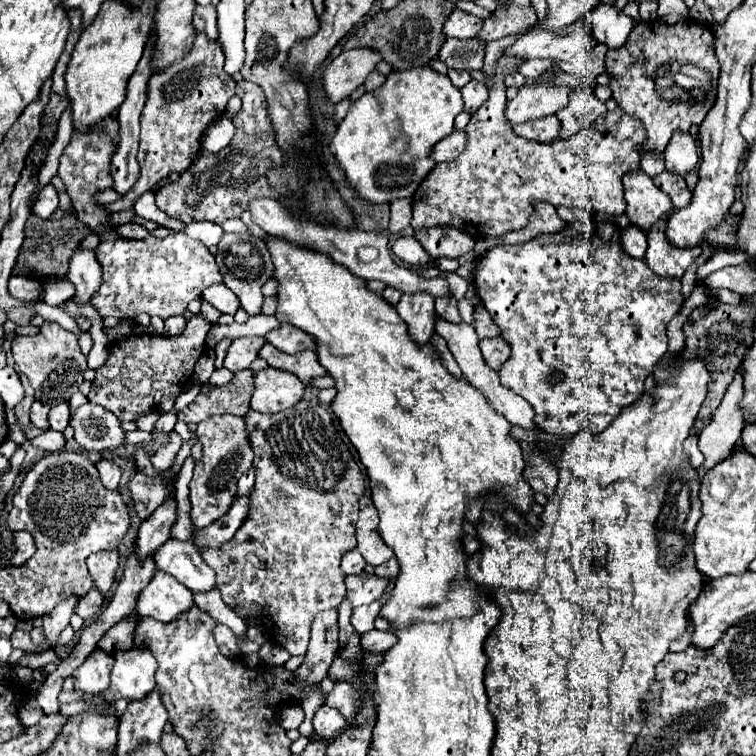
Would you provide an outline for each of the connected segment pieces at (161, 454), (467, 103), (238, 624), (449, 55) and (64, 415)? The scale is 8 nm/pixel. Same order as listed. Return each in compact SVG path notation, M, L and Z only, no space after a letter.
M172 432L172 434L170 434L170 442L164 444L160 450L156 450L156 452L152 454L152 464L154 464L154 468L156 468L156 470L166 470L166 468L170 468L170 464L172 464L172 460L176 458L180 446L182 446L182 438L180 438L176 432Z
M470 80L462 90L462 100L464 100L464 110L474 114L488 98L488 88L484 82L476 82L476 80Z
M208 590L206 594L194 594L194 602L198 608L202 608L204 612L208 612L214 620L218 620L220 624L226 624L238 638L246 638L246 622L242 618L238 618L238 614L234 614L234 610L230 610L230 606L226 606L226 602L220 598L220 590Z
M446 38L442 44L438 58L448 68L458 70L482 70L484 62L484 48L486 44L478 38L472 40L458 40L458 38Z
M62 402L58 406L54 406L50 410L50 416L48 416L48 424L50 424L50 430L56 430L56 432L64 432L64 428L68 426L68 416L70 416L70 408L68 408L68 402Z

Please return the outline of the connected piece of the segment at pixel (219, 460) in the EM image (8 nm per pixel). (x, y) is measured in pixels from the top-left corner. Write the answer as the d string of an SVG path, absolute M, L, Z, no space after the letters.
M222 414L222 416L210 416L208 420L198 424L198 440L202 442L204 456L194 468L194 476L190 482L190 520L194 530L202 530L202 526L210 526L210 522L216 522L226 514L230 508L230 502L234 502L236 496L236 482L238 478L252 466L254 452L248 442L244 418Z

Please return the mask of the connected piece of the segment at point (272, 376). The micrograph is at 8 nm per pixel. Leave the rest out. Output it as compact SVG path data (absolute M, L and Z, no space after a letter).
M278 368L256 372L254 384L256 388L250 408L256 412L282 412L300 402L306 388L300 378L294 378L294 374Z

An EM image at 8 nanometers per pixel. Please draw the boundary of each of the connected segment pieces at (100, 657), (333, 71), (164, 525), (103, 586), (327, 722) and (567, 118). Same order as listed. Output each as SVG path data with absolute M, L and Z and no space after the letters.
M96 648L88 654L82 666L78 666L72 674L74 688L82 690L86 694L98 696L110 686L110 670L114 664L114 656Z
M370 48L344 50L324 72L324 90L332 104L350 96L376 68L382 56Z
M174 498L174 502L164 502L154 514L150 514L150 518L146 518L146 522L142 522L136 540L140 560L144 560L148 554L154 554L170 538L176 518L178 514Z
M104 550L92 554L88 560L88 570L94 580L94 586L106 594L114 584L114 574L118 570L118 550Z
M322 706L314 714L312 726L314 726L314 732L318 738L328 740L328 738L334 738L346 726L346 718L342 718L342 714L338 714L338 710Z
M560 72L554 78L554 84L572 88L572 92L568 96L570 98L568 106L564 106L562 110L556 112L556 116L560 120L560 138L566 140L572 134L578 134L586 126L594 124L594 120L606 112L606 104L596 98L594 86L578 80L576 76Z

